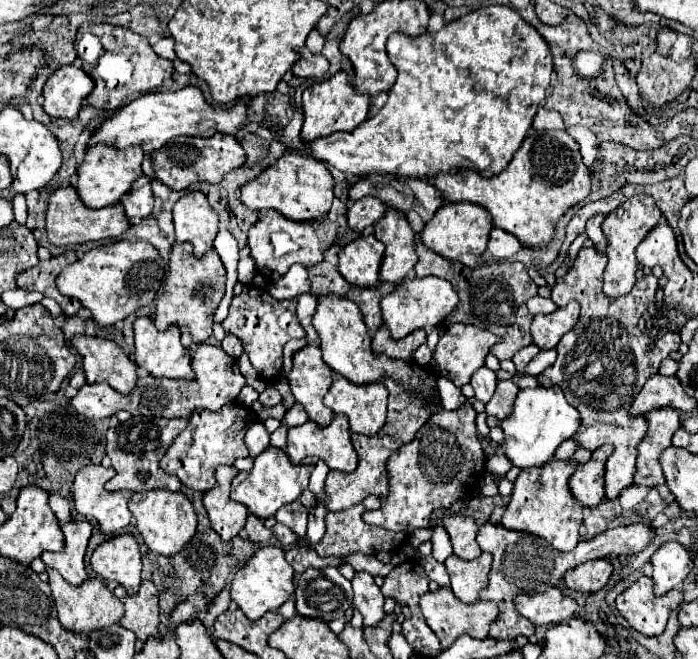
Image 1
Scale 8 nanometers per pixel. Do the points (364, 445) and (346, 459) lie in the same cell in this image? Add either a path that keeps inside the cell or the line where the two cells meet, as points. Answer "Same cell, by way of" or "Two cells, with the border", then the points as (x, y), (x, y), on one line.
Two cells, with the border (329, 470), (350, 473), (358, 467), (358, 455), (351, 441), (351, 433)

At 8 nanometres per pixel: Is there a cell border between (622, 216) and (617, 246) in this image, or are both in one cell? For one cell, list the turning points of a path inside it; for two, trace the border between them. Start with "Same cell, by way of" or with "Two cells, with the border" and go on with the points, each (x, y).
Same cell, by way of (623, 231)

